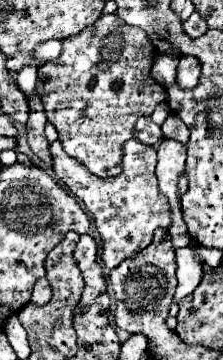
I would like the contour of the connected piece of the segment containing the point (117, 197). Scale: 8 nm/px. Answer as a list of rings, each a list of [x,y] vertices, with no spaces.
[[[129,139],[125,143],[125,173],[121,177],[107,177],[99,179],[93,177],[77,159],[69,157],[61,143],[51,143],[51,157],[53,157],[53,171],[57,179],[67,185],[67,189],[79,197],[85,207],[93,213],[95,225],[103,239],[103,263],[107,269],[115,269],[121,261],[135,257],[153,241],[153,231],[157,227],[169,227],[171,213],[167,197],[157,187],[157,151],[151,145],[143,145],[139,139]]]

